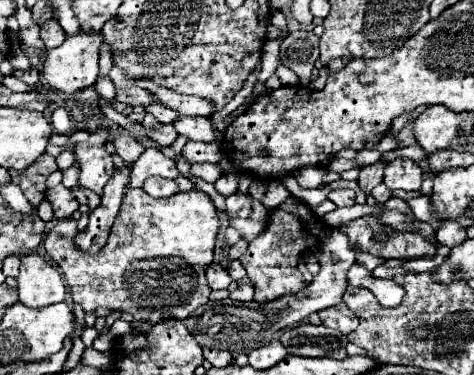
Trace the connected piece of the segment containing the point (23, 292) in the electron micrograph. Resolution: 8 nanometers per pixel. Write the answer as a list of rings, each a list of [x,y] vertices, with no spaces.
[[[38,253],[22,257],[18,275],[18,297],[26,307],[48,307],[66,299],[66,287],[60,273]]]

